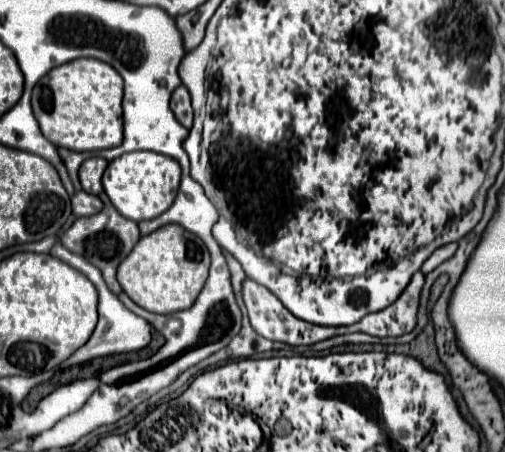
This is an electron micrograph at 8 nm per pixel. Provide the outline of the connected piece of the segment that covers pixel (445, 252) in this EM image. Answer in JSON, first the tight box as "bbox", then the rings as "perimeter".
{"bbox":[422,242,458,274],"perimeter":[[[456,242],[446,244],[446,246],[440,246],[440,250],[436,250],[436,252],[434,252],[426,262],[424,262],[422,272],[424,272],[424,274],[428,274],[428,272],[432,272],[434,268],[438,268],[442,262],[446,262],[450,256],[454,256],[456,248],[458,248],[458,244],[456,244]]]}

